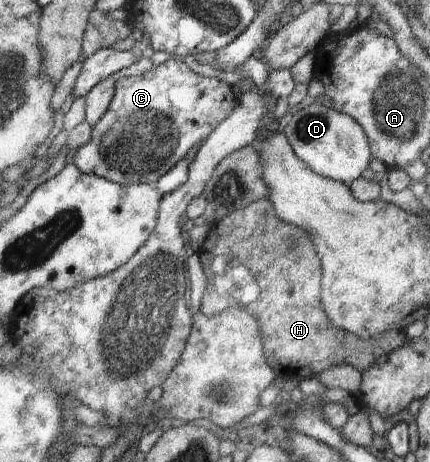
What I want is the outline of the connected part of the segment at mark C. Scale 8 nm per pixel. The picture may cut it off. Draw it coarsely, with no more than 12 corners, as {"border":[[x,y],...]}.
{"border":[[172,57],[117,81],[73,162],[154,186],[236,111]]}

